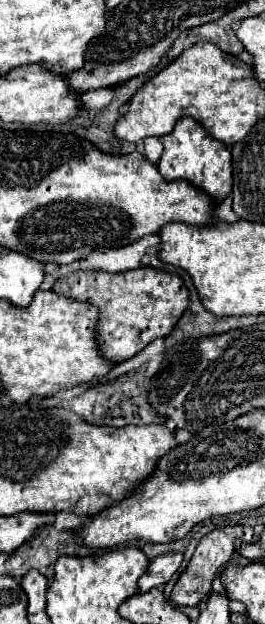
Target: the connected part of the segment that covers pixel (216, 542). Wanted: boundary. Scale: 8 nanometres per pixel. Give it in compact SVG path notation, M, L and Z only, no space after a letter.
M215 529L213 533L205 535L205 537L199 541L199 545L197 545L197 549L195 549L195 553L193 553L193 559L189 561L187 569L181 573L179 581L177 581L175 587L173 587L171 601L173 601L175 605L191 605L191 607L195 607L195 605L199 605L199 603L205 603L205 599L211 595L211 581L215 579L217 571L219 571L227 561L231 561L233 553L235 553L235 539L237 539L237 537L239 537L239 535L237 535L233 529Z

